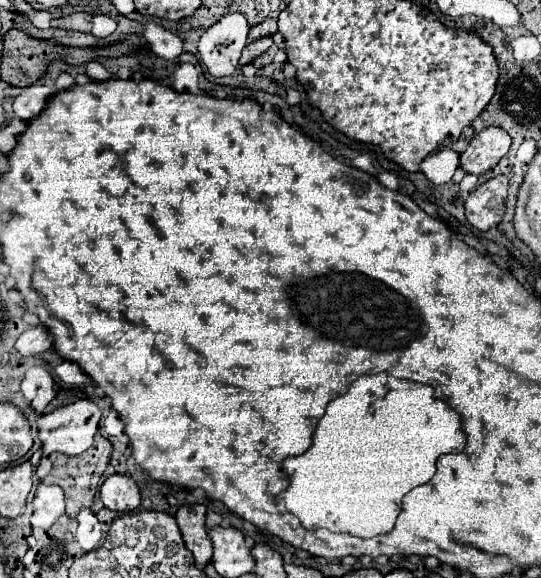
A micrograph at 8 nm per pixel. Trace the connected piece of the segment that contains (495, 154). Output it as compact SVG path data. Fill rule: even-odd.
M503 128L481 130L461 154L461 168L469 174L485 174L493 168L509 150L511 136Z

